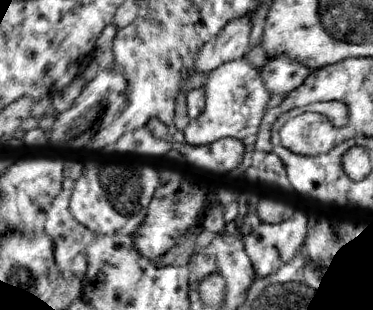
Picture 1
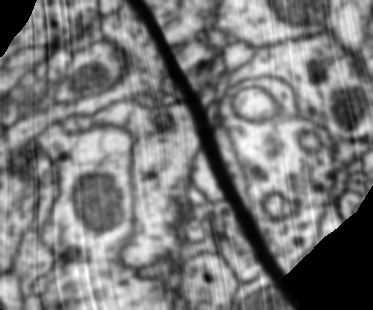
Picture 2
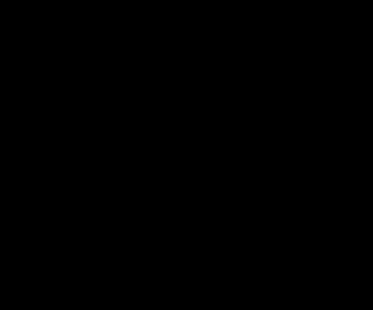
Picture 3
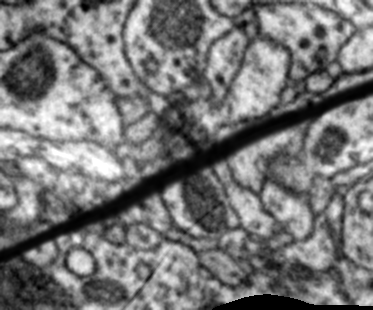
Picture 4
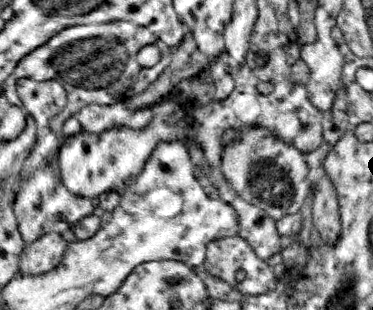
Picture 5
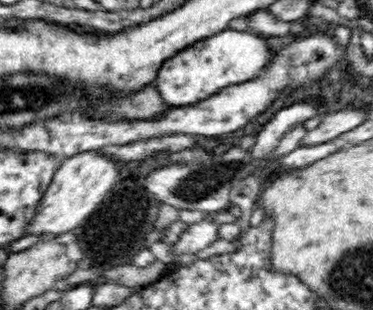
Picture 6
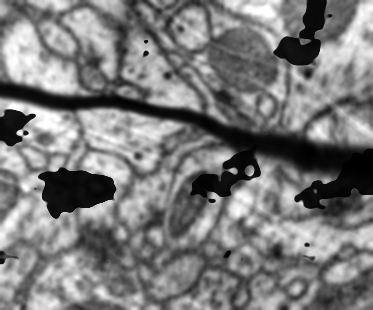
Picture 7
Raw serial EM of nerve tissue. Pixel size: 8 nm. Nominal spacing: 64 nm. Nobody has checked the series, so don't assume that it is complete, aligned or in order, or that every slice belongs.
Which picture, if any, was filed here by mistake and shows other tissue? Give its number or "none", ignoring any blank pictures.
6

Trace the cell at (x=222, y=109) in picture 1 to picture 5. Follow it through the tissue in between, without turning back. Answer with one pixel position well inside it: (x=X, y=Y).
(x=85, y=165)

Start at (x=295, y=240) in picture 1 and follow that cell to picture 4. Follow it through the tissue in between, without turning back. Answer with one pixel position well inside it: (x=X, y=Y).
(x=313, y=36)

